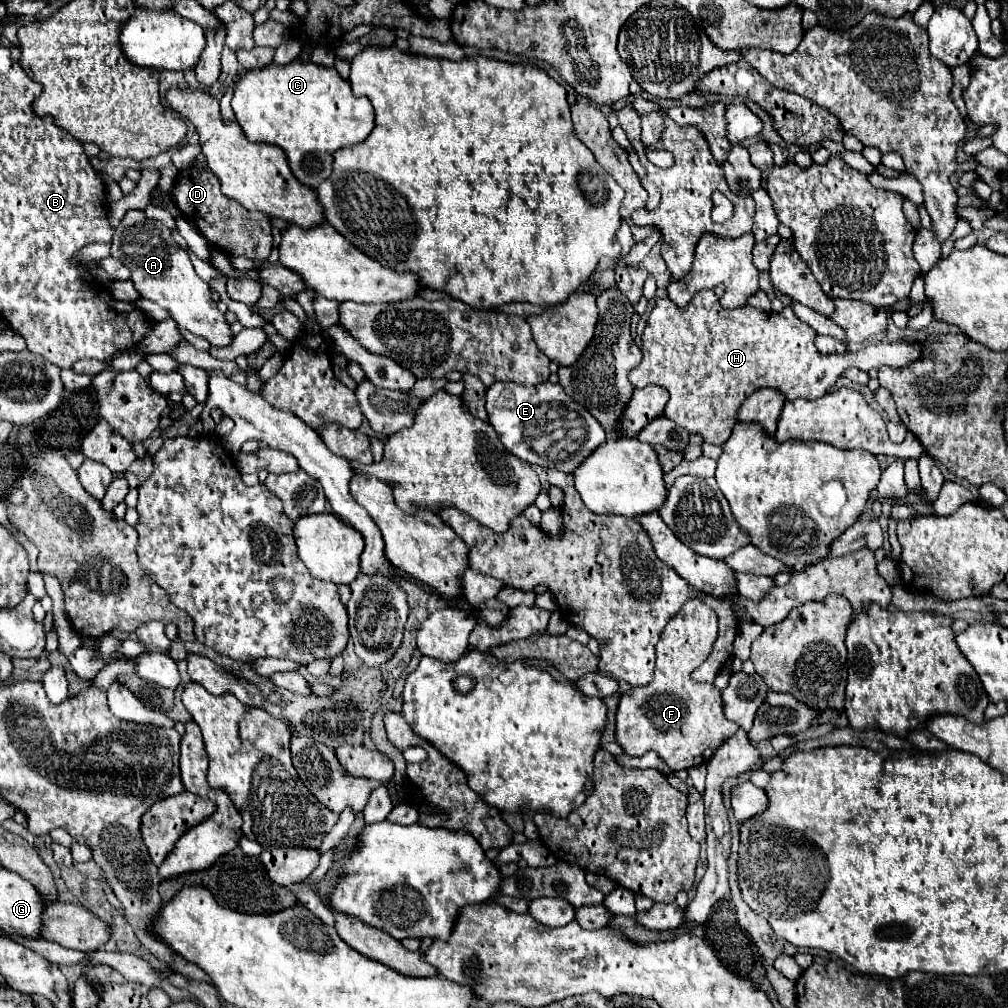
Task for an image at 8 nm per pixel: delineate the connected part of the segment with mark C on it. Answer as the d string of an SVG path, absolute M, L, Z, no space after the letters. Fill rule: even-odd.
M292 61L288 65L270 63L262 69L246 71L234 87L232 109L236 113L236 121L250 141L264 141L278 145L286 157L294 177L308 185L318 187L332 173L332 153L342 147L350 147L362 143L374 129L374 107L368 97L356 97L334 67L314 65L310 61Z

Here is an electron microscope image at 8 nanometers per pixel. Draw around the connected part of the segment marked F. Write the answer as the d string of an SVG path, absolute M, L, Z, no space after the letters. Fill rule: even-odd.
M700 599L686 601L684 607L676 613L676 617L672 617L668 621L668 625L662 631L662 637L656 645L656 673L654 673L654 679L644 687L636 687L636 689L630 689L630 691L622 693L620 703L618 703L616 739L622 745L622 749L626 751L626 755L636 757L636 755L644 755L646 751L652 749L674 771L690 769L690 767L706 765L712 759L714 751L738 731L738 725L734 721L726 719L726 715L722 711L720 689L716 689L712 683L694 683L690 679L690 673L696 667L700 667L706 661L706 657L710 655L712 643L716 641L716 633L718 633L716 613Z

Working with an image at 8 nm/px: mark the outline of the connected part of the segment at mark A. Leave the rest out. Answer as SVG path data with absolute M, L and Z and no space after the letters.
M130 209L112 239L112 257L130 265L130 281L136 285L140 295L166 307L180 329L200 335L218 347L232 343L230 327L212 301L208 283L196 275L188 253L174 241L172 231L164 223L148 219L140 209Z

